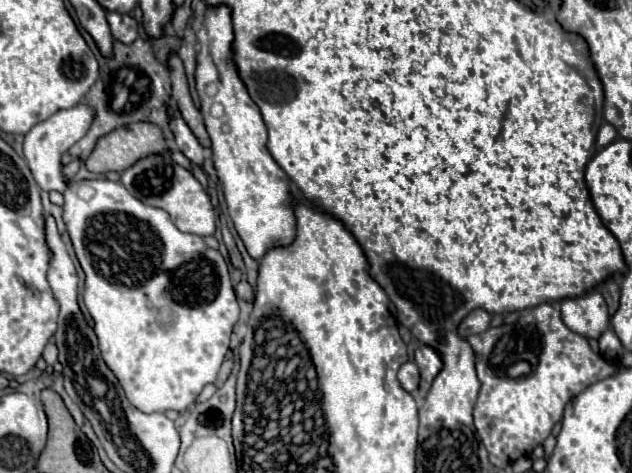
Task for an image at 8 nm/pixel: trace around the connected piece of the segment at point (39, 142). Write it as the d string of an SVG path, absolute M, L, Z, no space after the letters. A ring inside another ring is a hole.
M78 104L70 110L60 110L56 114L52 114L48 120L36 124L26 136L24 136L24 158L28 162L28 168L38 184L40 190L44 192L64 192L66 182L60 176L60 158L64 152L70 150L72 144L76 144L90 128L94 120L94 112L92 108L88 108L88 104Z

